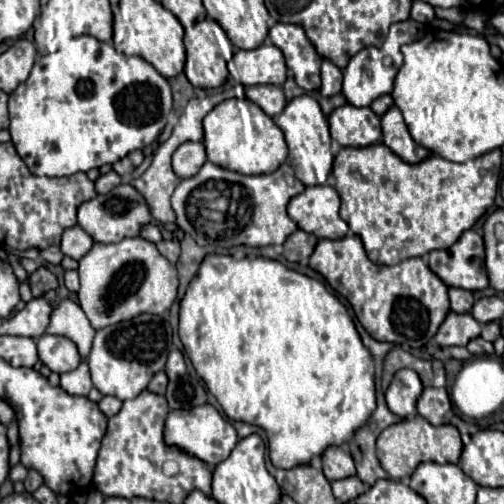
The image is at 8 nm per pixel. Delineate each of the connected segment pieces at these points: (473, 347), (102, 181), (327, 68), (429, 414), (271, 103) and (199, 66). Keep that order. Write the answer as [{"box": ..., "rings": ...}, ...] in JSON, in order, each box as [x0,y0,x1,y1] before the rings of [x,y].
[{"box":[467,338,493,354],"rings":[[[473,338],[469,344],[467,344],[467,350],[471,354],[493,354],[493,344],[491,342],[485,342],[483,338]]]},{"box":[95,170,121,194],"rings":[[[111,170],[109,174],[103,174],[95,180],[95,190],[97,190],[97,194],[105,194],[105,192],[111,192],[119,184],[121,184],[121,176]]]},{"box":[321,60,343,96],"rings":[[[323,60],[321,66],[321,94],[323,96],[333,96],[341,92],[341,84],[343,84],[343,72],[331,62],[331,60]]]},{"box":[417,388,451,426],"rings":[[[423,388],[423,394],[417,400],[417,412],[425,420],[429,420],[433,426],[439,426],[449,410],[451,410],[451,398],[445,388]]]},{"box":[245,84,287,116],"rings":[[[259,84],[259,86],[247,86],[245,96],[255,102],[267,116],[277,116],[283,112],[287,100],[281,86],[275,84]]]},{"box":[185,19,233,88],"rings":[[[204,19],[197,22],[195,26],[185,30],[185,50],[187,50],[187,60],[185,60],[185,76],[195,88],[217,88],[225,82],[229,76],[227,63],[233,57],[233,45],[227,34],[217,22],[211,19]]]}]

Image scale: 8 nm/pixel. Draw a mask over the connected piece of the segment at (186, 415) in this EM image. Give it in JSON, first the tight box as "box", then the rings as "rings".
{"box":[165,404,239,466],"rings":[[[203,404],[191,410],[171,410],[165,424],[165,442],[177,444],[185,452],[197,456],[199,460],[205,460],[209,466],[217,466],[221,460],[229,458],[229,452],[239,442],[239,436],[233,424],[223,418],[217,408],[213,408],[211,404]]]}

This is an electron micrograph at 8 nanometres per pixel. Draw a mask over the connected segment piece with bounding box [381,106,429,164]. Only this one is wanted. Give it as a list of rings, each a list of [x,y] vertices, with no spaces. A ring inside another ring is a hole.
[[[391,106],[383,116],[381,116],[381,130],[383,130],[383,144],[389,146],[397,156],[401,156],[405,162],[417,162],[423,160],[425,156],[429,156],[429,150],[425,150],[423,146],[419,146],[405,122],[403,116],[399,112],[397,106]]]

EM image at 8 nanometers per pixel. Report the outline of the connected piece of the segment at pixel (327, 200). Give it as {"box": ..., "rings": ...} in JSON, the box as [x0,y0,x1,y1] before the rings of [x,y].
{"box":[287,186,349,238],"rings":[[[309,186],[293,196],[287,212],[297,226],[317,238],[343,238],[349,232],[347,222],[339,216],[339,194],[333,186]]]}

